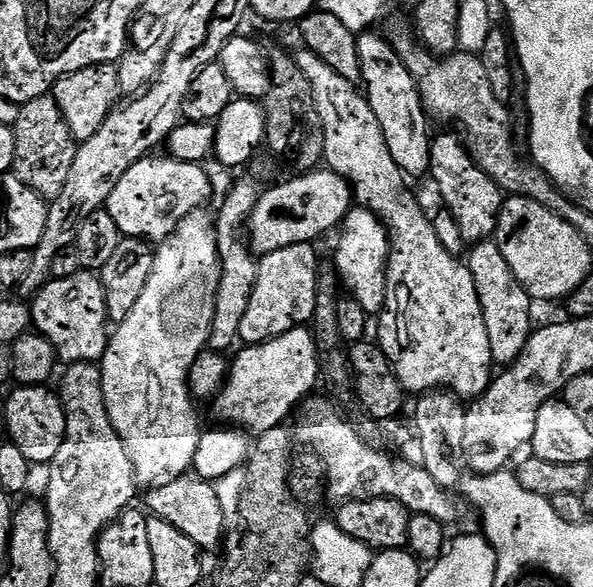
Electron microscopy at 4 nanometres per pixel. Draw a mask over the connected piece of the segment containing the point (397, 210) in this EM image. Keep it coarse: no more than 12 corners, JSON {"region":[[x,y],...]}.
{"region":[[322,57],[323,162],[388,228],[378,342],[405,392],[488,390],[467,262],[404,191],[368,96]]}

